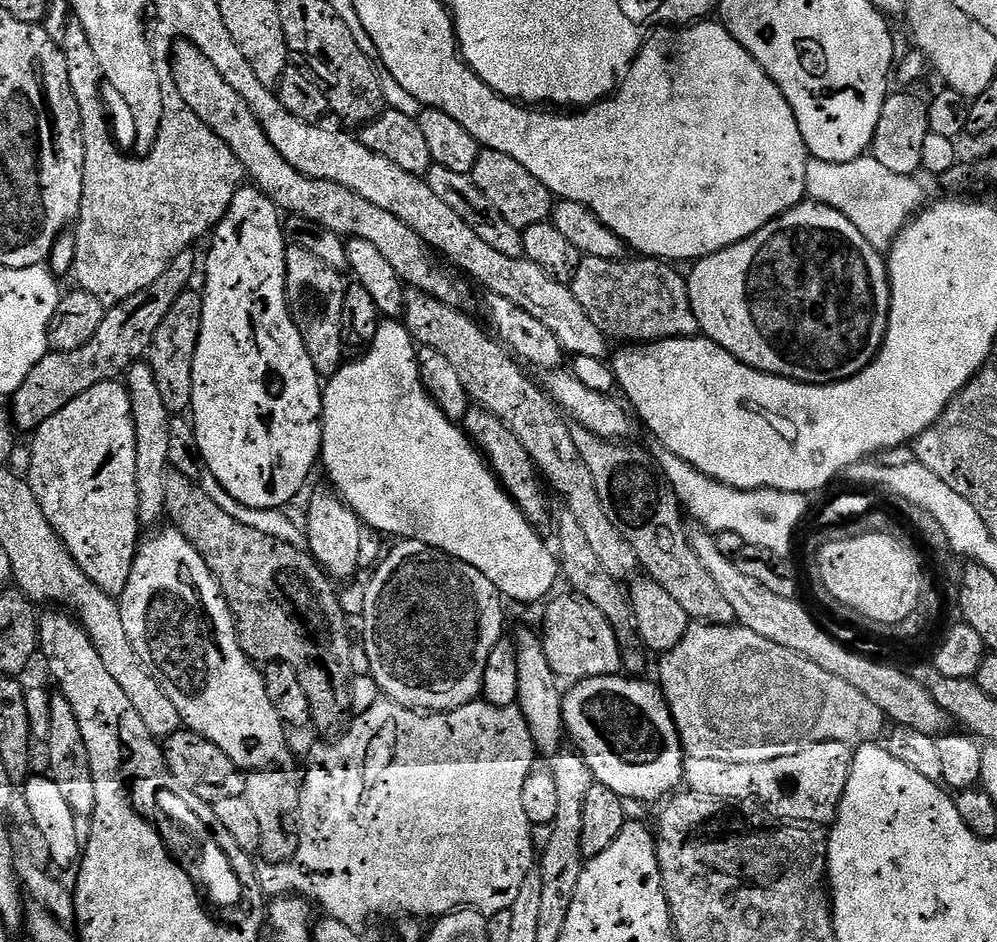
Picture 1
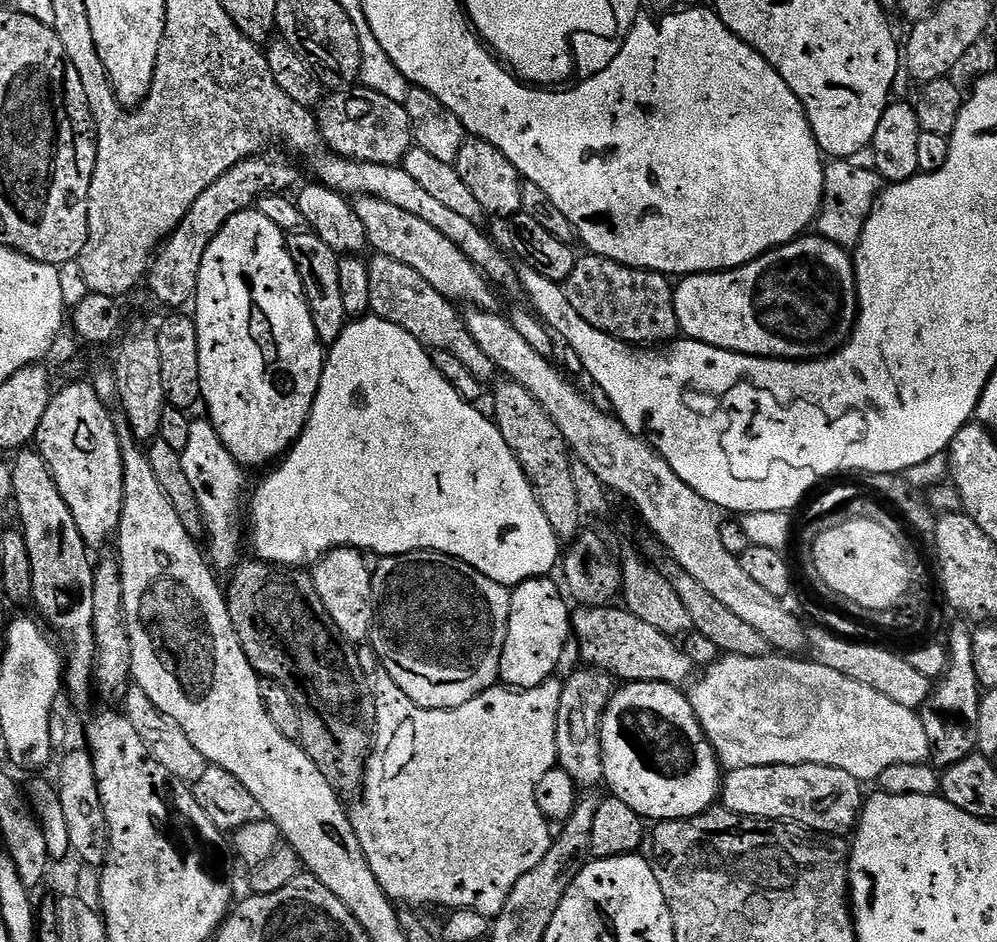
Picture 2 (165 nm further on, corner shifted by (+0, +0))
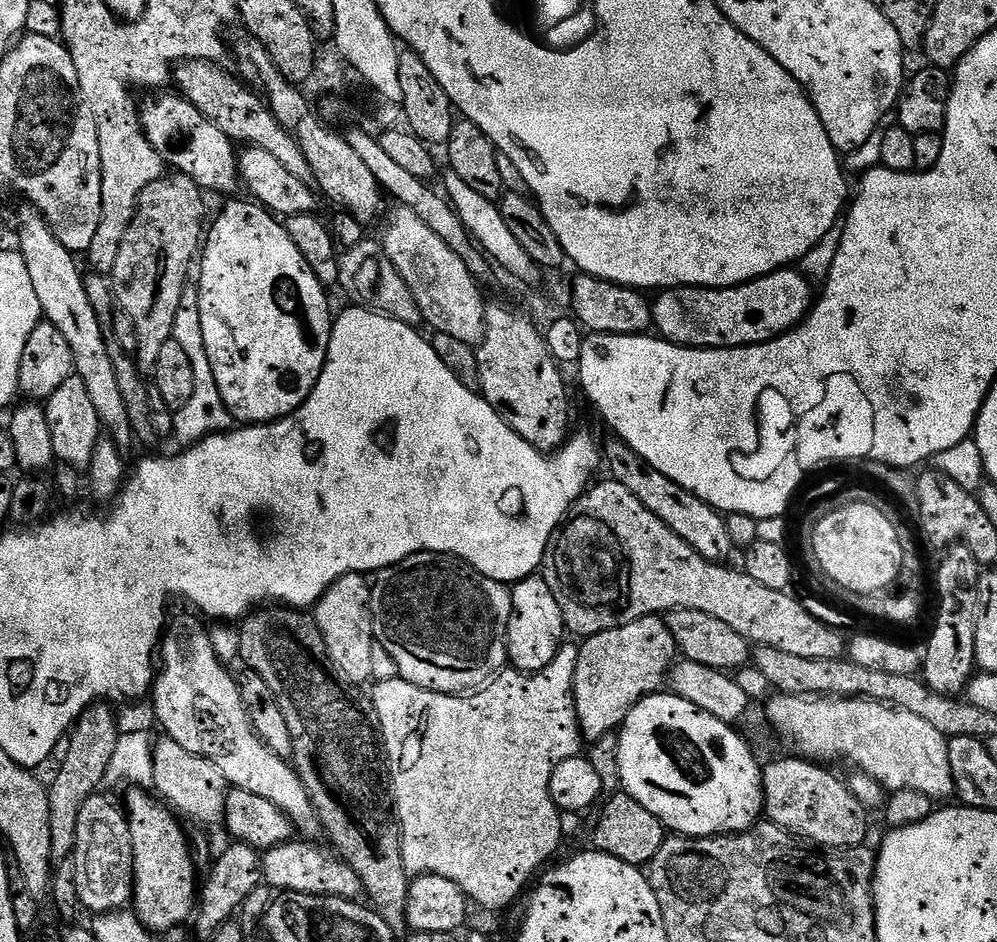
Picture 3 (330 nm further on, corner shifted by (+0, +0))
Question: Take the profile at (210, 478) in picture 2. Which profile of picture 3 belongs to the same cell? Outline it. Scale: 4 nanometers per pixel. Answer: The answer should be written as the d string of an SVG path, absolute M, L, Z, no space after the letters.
M190 282L182 290L182 303L178 306L178 314L174 318L172 339L182 346L182 350L190 358L190 366L194 366L194 395L190 402L182 406L172 417L172 436L181 440L181 445L199 444L207 436L217 432L227 432L233 427L232 411L222 402L222 394L218 390L218 382L214 382L214 370L210 370L210 354L206 354L206 341L202 339L202 310L200 309L200 290Z

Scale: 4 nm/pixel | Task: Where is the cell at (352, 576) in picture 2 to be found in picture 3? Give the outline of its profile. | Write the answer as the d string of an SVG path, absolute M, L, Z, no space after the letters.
M358 572L338 578L314 606L314 619L318 630L322 630L328 658L333 669L349 685L367 685L373 679L371 671L376 637L372 635L372 589L369 581L364 580L367 579Z

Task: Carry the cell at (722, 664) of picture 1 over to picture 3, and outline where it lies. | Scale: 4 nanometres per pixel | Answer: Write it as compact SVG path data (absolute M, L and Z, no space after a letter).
M776 694L767 701L768 720L772 723L772 728L780 736L785 736L794 747L797 748L799 755L804 758L811 758L816 762L828 762L824 760L845 760L848 764L853 764L856 772L864 772L870 778L874 778L889 793L908 789L918 791L922 795L931 797L933 801L939 802L943 796L952 796L954 792L954 778L950 774L950 758L948 757L948 740L930 722L922 722L922 718L916 717L909 712L903 712L901 708L893 708L886 704L880 704L876 700L850 700L847 698L829 698L826 696L786 696Z

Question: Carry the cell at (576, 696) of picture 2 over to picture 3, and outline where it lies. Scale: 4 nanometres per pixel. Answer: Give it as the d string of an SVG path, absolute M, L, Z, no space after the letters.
M660 616L638 618L638 622L589 636L579 649L572 693L580 734L588 742L602 738L602 734L616 732L633 706L642 702L642 698L655 696L661 691L678 656L668 621Z

